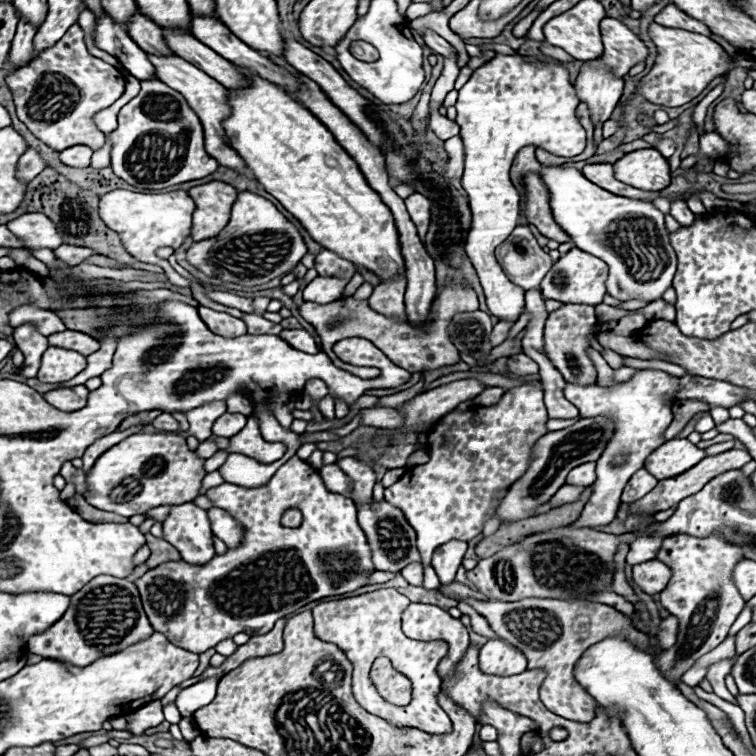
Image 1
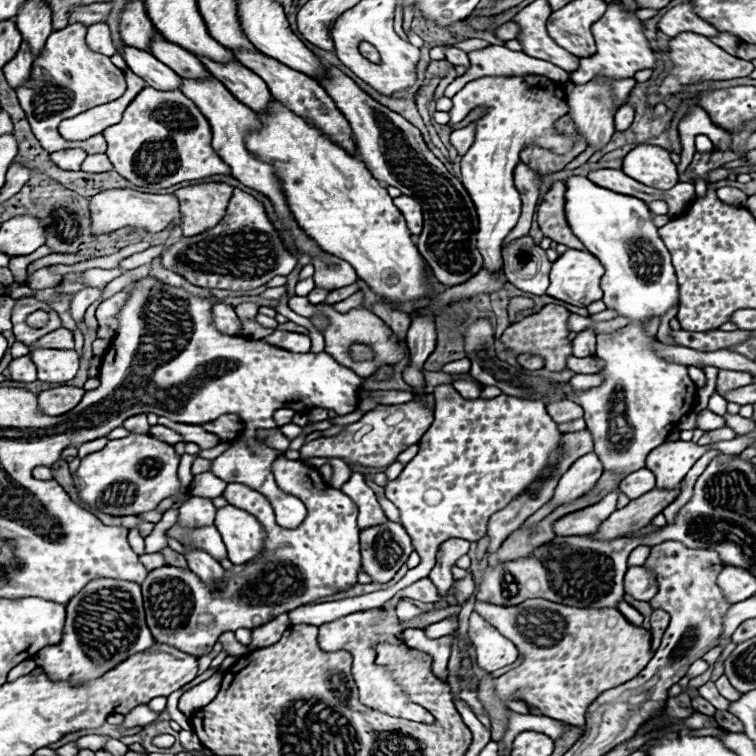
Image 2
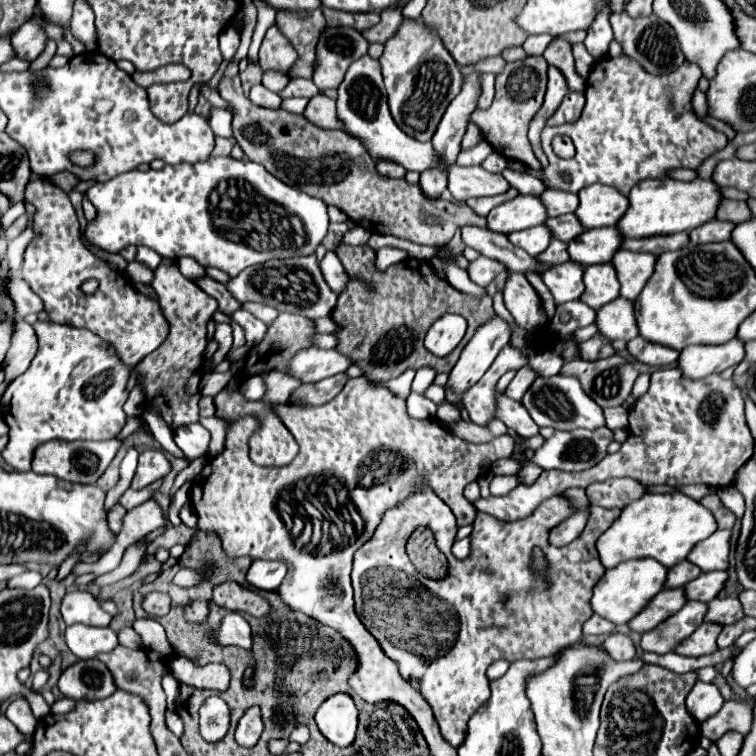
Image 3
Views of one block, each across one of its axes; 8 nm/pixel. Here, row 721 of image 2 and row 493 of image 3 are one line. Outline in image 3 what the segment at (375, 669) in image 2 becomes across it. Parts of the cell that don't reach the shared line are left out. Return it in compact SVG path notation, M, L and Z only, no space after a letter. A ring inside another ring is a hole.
M422 478L414 482L414 494L406 496L402 502L398 502L394 508L386 510L382 514L382 520L378 524L378 530L374 530L372 540L368 540L356 554L354 554L354 570L352 570L352 588L354 588L354 608L358 612L358 618L362 624L366 624L368 632L378 640L380 648L398 664L398 672L404 680L408 680L418 692L422 692L424 700L430 704L434 718L440 726L442 738L458 748L462 740L466 738L466 724L470 716L486 704L490 698L488 690L488 678L486 668L496 660L536 660L544 656L552 656L566 644L572 644L580 640L582 636L582 624L592 616L590 610L590 596L592 588L598 582L598 578L606 572L602 562L598 560L596 552L596 538L618 518L620 510L606 510L592 506L590 520L578 536L578 540L570 542L564 548L550 546L548 532L554 528L560 520L564 520L570 514L570 508L566 500L560 496L552 496L550 500L544 500L530 516L514 522L500 522L490 514L476 512L476 518L472 522L472 534L470 534L470 556L466 560L456 560L450 554L450 548L454 544L454 514L450 508L424 484ZM416 528L430 528L434 532L436 544L440 552L448 558L446 576L432 580L422 578L420 584L402 584L402 578L386 578L386 568L394 572L412 572L410 558L406 554L406 542L410 534ZM532 546L540 546L548 558L550 564L550 580L552 586L548 590L534 584L530 578L530 554Z

